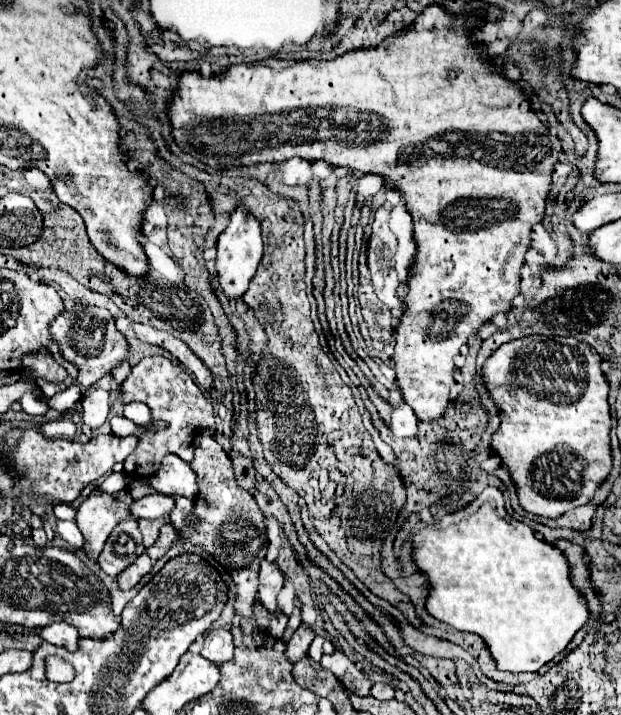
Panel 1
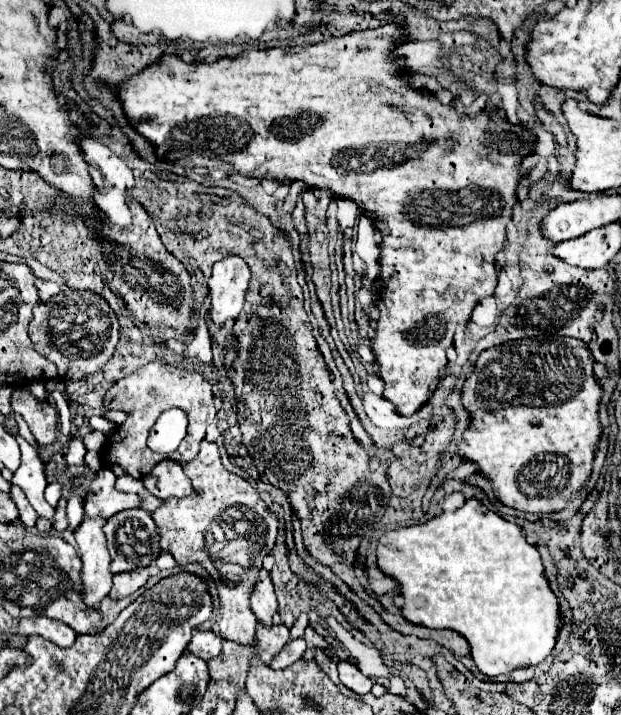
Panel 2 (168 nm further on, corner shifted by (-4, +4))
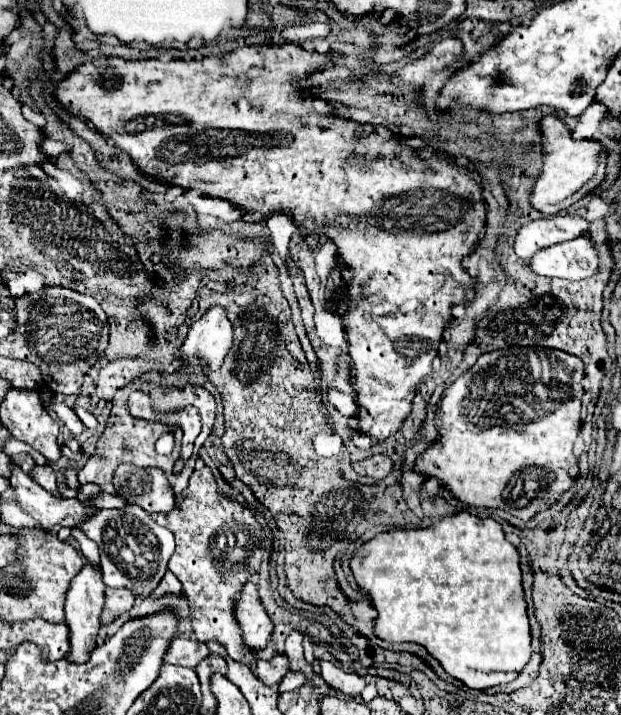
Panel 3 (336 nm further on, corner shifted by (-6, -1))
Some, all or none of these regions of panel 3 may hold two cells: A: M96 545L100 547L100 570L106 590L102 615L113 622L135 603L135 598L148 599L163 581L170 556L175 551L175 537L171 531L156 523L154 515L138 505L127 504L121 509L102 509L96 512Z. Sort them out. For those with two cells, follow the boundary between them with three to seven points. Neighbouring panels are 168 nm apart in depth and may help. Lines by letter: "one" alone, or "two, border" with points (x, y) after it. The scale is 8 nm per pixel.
A: two, border (107, 586), (127, 588), (135, 597)

